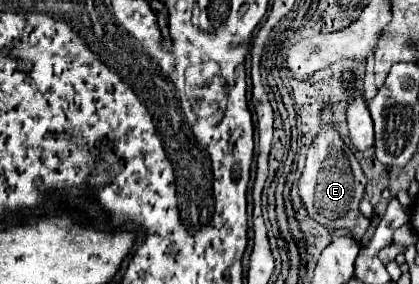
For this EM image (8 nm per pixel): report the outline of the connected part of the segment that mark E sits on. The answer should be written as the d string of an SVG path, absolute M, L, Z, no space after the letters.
M324 107L320 117L322 117L320 131L318 131L316 139L312 141L312 145L308 149L306 167L304 167L302 177L298 181L300 197L302 197L302 203L306 205L308 213L316 221L326 223L332 231L340 229L340 227L346 227L352 233L352 237L360 241L364 231L368 229L368 223L370 223L358 209L358 203L364 195L366 177L362 173L360 163L354 159L352 149L344 143L340 133L334 129L334 111L332 111L332 107Z

